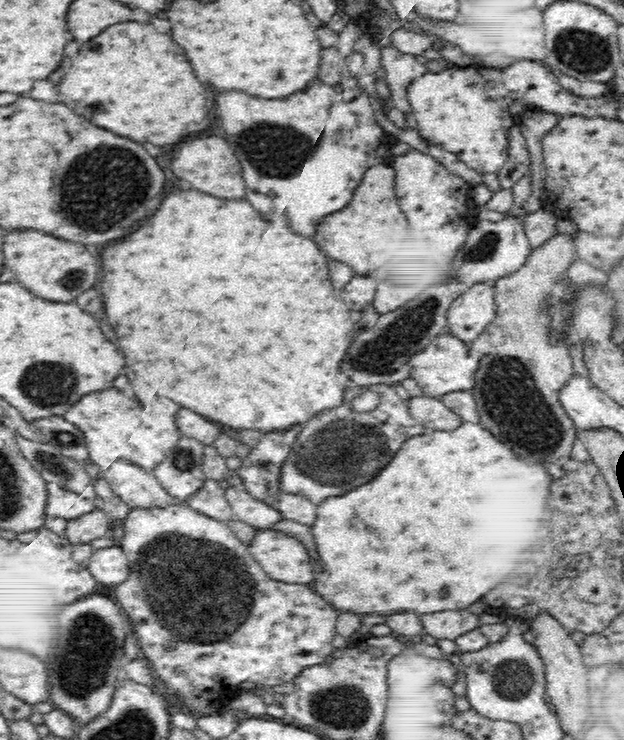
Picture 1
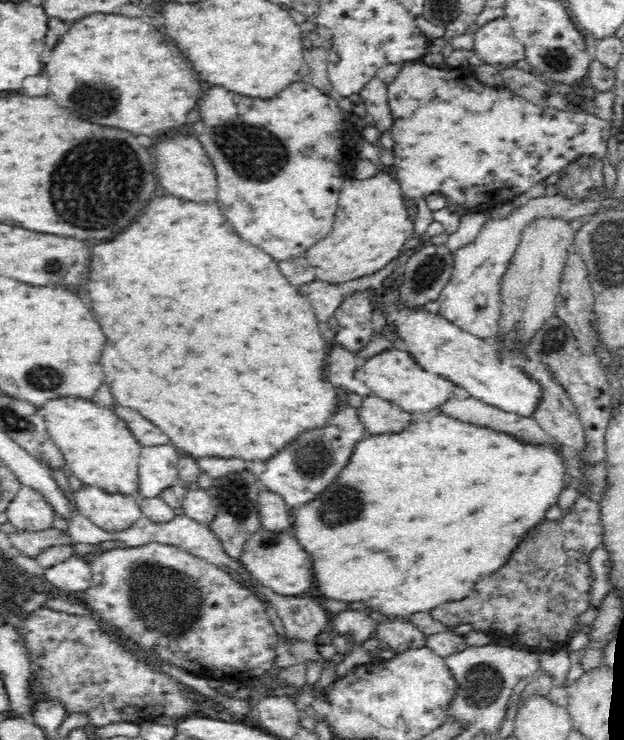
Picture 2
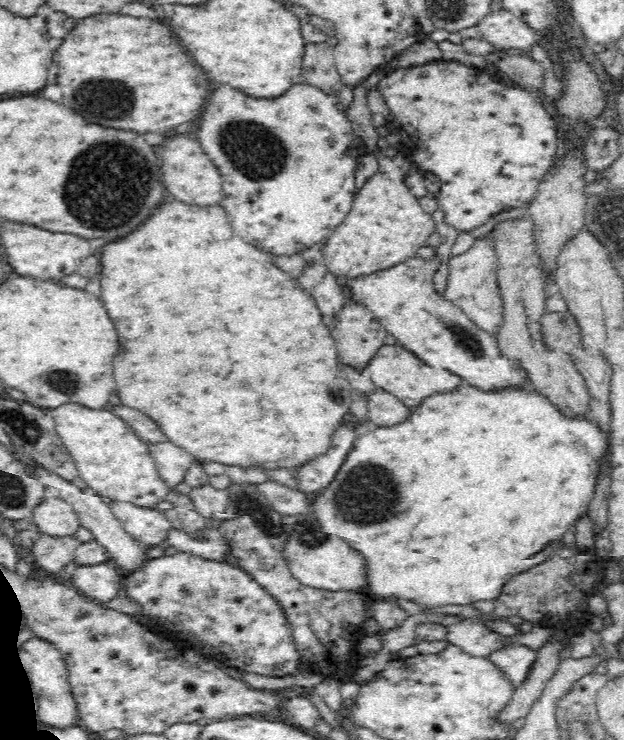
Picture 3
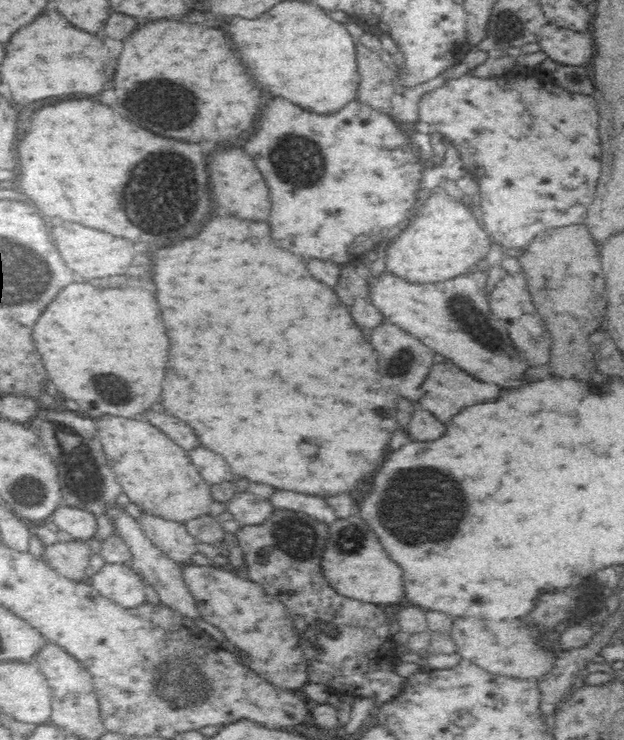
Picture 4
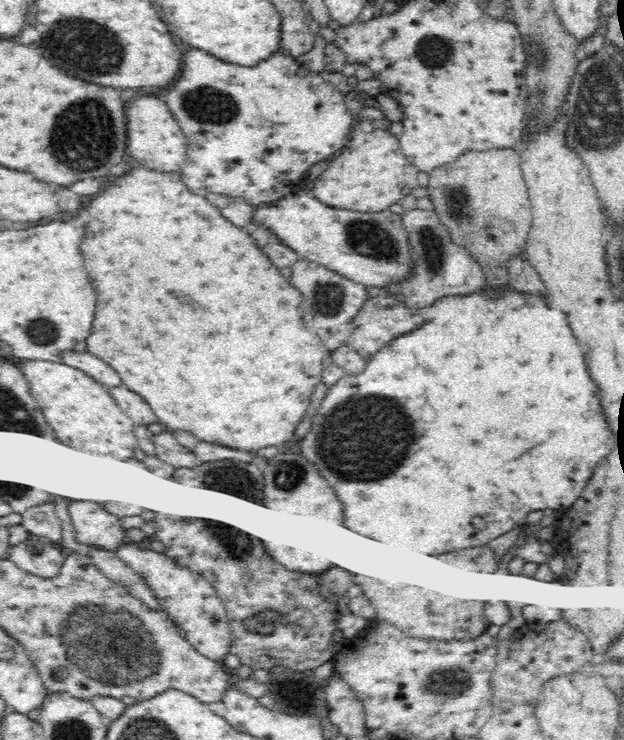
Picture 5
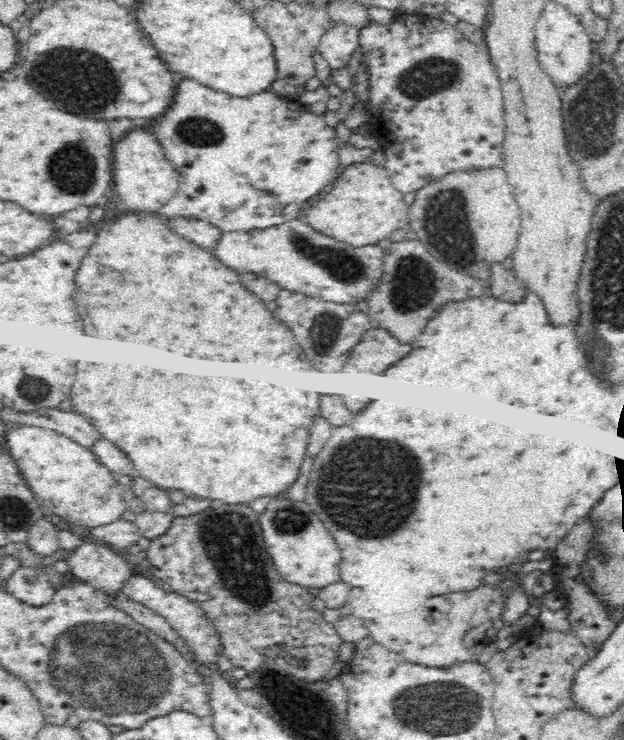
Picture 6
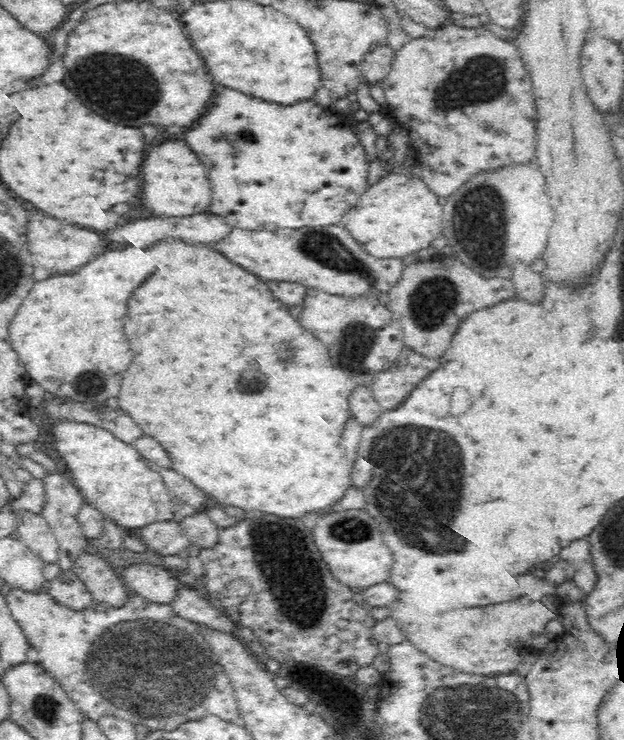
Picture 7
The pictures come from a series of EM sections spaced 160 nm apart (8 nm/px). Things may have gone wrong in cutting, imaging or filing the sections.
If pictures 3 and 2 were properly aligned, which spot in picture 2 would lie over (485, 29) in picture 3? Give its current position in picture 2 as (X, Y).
(478, 36)

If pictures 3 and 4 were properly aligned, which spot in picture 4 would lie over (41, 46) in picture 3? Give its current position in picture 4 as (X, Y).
(99, 49)

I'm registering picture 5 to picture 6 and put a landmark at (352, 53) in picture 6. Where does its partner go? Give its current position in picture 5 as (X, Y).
(363, 21)

